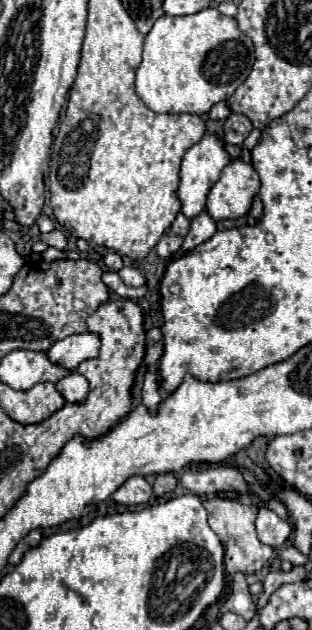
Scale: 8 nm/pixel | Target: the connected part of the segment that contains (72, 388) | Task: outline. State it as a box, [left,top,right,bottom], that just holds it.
[56,371,88,403]

